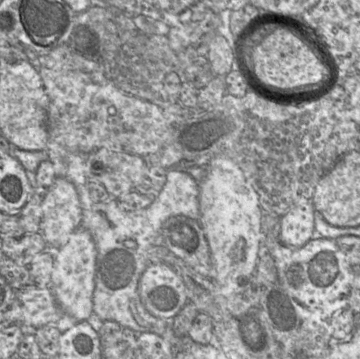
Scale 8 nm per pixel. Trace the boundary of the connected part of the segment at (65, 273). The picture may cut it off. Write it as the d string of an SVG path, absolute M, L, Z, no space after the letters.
M81 226L69 236L54 257L54 268L49 288L60 309L78 322L88 320L93 314L96 259L97 249L95 242L91 234Z

